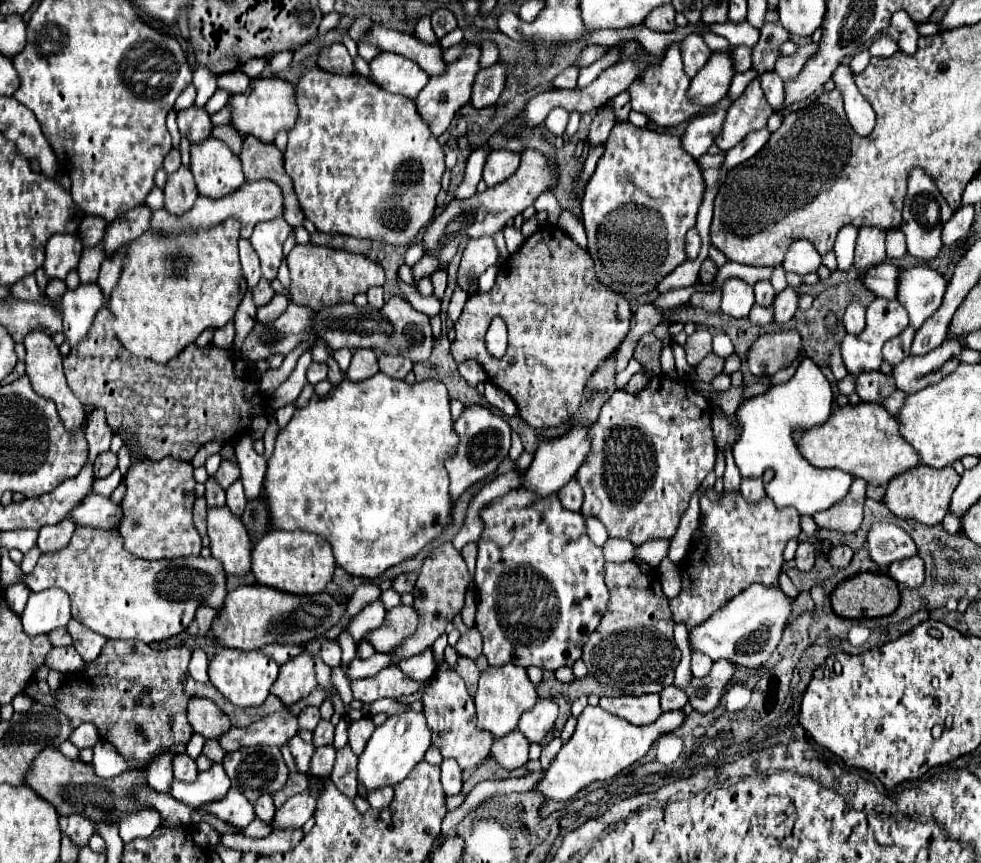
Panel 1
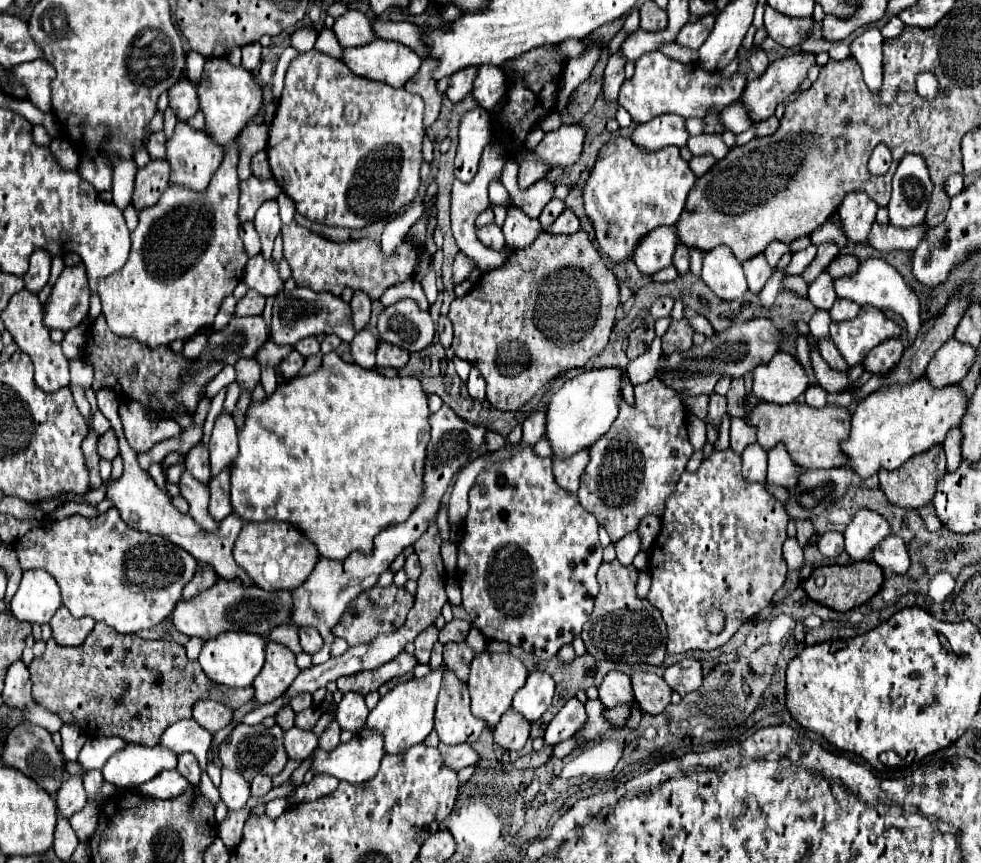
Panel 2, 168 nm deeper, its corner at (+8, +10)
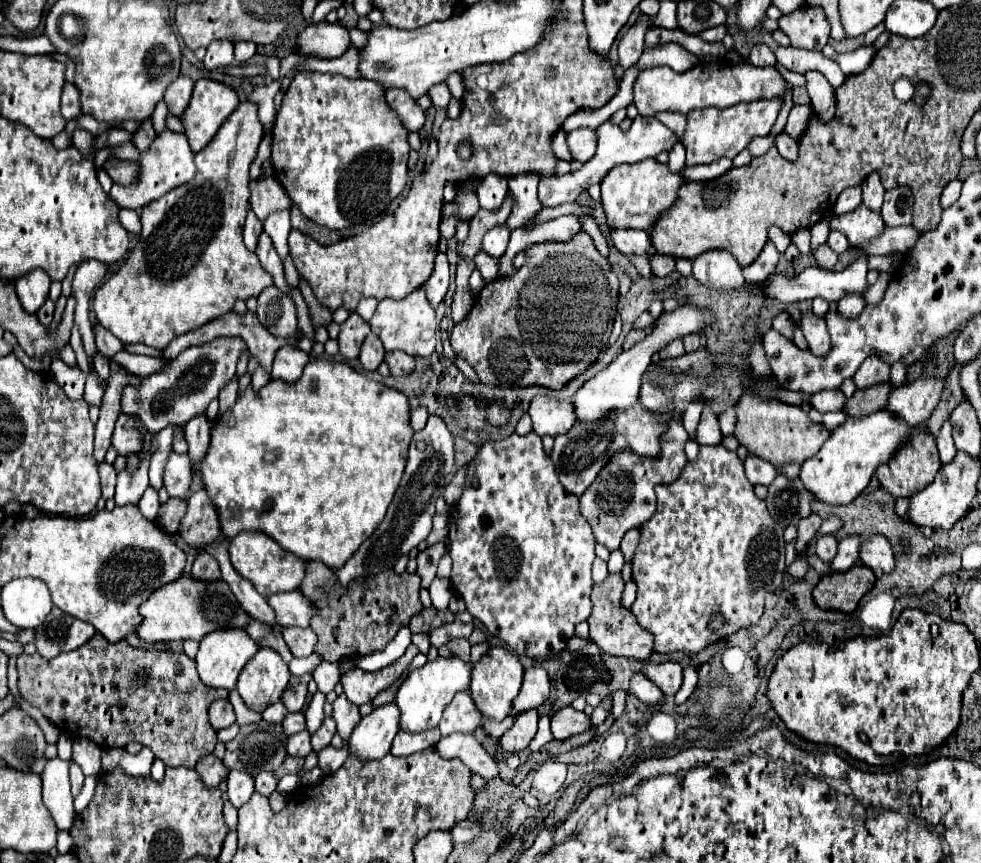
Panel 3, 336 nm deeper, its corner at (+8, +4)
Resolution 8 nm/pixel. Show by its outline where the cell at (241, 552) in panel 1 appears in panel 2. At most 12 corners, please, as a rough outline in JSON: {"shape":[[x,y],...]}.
{"shape":[[186,472],[178,480],[190,516],[208,532],[218,528],[208,514],[208,486]]}

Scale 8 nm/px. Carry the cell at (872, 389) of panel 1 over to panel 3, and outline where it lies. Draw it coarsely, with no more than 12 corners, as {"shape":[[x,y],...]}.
{"shape":[[804,314],[802,332],[816,356],[828,354],[830,336],[820,316]]}

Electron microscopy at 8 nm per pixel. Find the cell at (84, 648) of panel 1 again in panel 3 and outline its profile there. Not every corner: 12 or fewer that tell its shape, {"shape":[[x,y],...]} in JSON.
{"shape":[[52,608],[36,628],[36,648],[46,660],[80,648],[92,624]]}

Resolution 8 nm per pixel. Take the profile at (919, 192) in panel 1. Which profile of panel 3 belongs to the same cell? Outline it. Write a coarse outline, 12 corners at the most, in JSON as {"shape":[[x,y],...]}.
{"shape":[[912,190],[886,192],[880,214],[886,226],[912,224]]}

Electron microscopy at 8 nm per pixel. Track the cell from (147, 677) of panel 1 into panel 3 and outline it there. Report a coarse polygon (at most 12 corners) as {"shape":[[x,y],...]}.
{"shape":[[100,632],[18,690],[62,732],[194,768],[228,692],[184,652]]}

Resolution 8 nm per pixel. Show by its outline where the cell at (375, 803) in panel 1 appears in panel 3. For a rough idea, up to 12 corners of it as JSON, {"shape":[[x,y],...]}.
{"shape":[[394,704],[364,716],[346,744],[358,760],[382,760],[398,732]]}

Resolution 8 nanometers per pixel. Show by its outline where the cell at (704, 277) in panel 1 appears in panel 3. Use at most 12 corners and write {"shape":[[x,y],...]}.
{"shape":[[656,254],[652,270],[664,278],[676,270],[676,260],[666,254]]}

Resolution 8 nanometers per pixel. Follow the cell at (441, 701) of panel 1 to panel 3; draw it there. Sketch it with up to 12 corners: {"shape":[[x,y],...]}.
{"shape":[[470,692],[444,708],[442,736],[474,734],[482,724]]}

